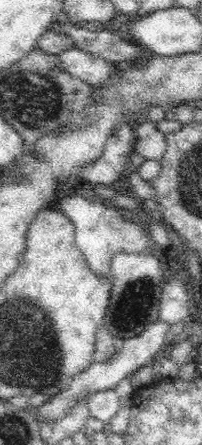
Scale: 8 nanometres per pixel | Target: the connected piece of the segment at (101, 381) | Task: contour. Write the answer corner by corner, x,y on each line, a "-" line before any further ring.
156,320
149,324
138,336
134,338
125,340
123,342
123,348
121,351
118,351
117,354
106,362
101,363
92,363
85,373
75,376
75,379
72,380
70,386
55,394
53,397
49,397
49,401
44,403
38,408
34,408
32,411
35,413
36,418
40,421
50,420
50,418
58,418
66,414
66,410
72,406
72,402
76,402
76,398
80,394
86,394
86,392
98,392
106,389
114,389
124,378
129,378
135,372
139,372
144,366
148,367
161,353
169,349
171,345
167,341
168,334
171,332
170,323
164,320

